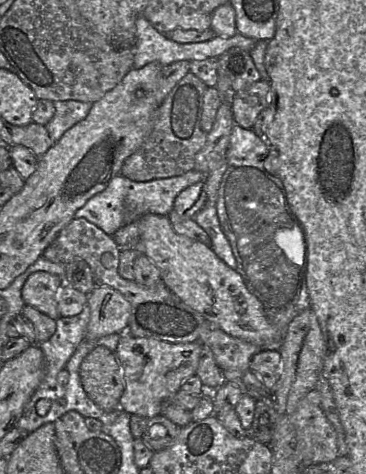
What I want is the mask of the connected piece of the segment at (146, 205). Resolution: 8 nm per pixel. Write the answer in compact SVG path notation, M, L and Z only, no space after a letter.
M193 169L181 176L135 182L119 173L109 181L102 192L94 195L79 208L75 212L74 218L85 218L107 235L113 236L124 225L127 211L129 211L129 219L132 221L138 221L141 216L149 213L168 216L173 211L174 201L178 194L193 184L204 182L205 177L206 175Z

